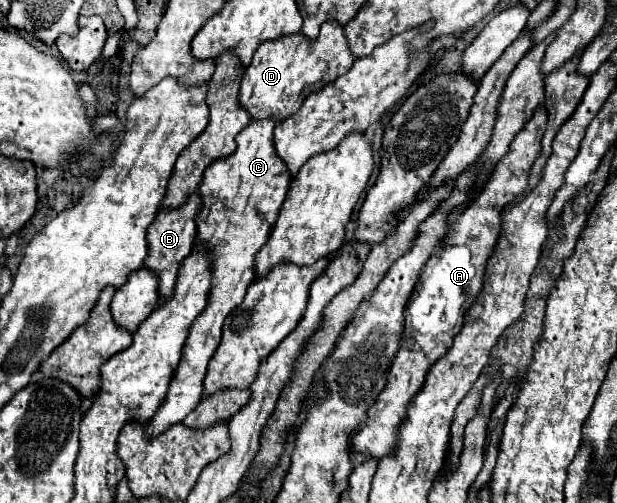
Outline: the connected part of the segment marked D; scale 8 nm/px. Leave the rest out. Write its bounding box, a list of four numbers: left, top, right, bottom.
[241,20,355,120]

